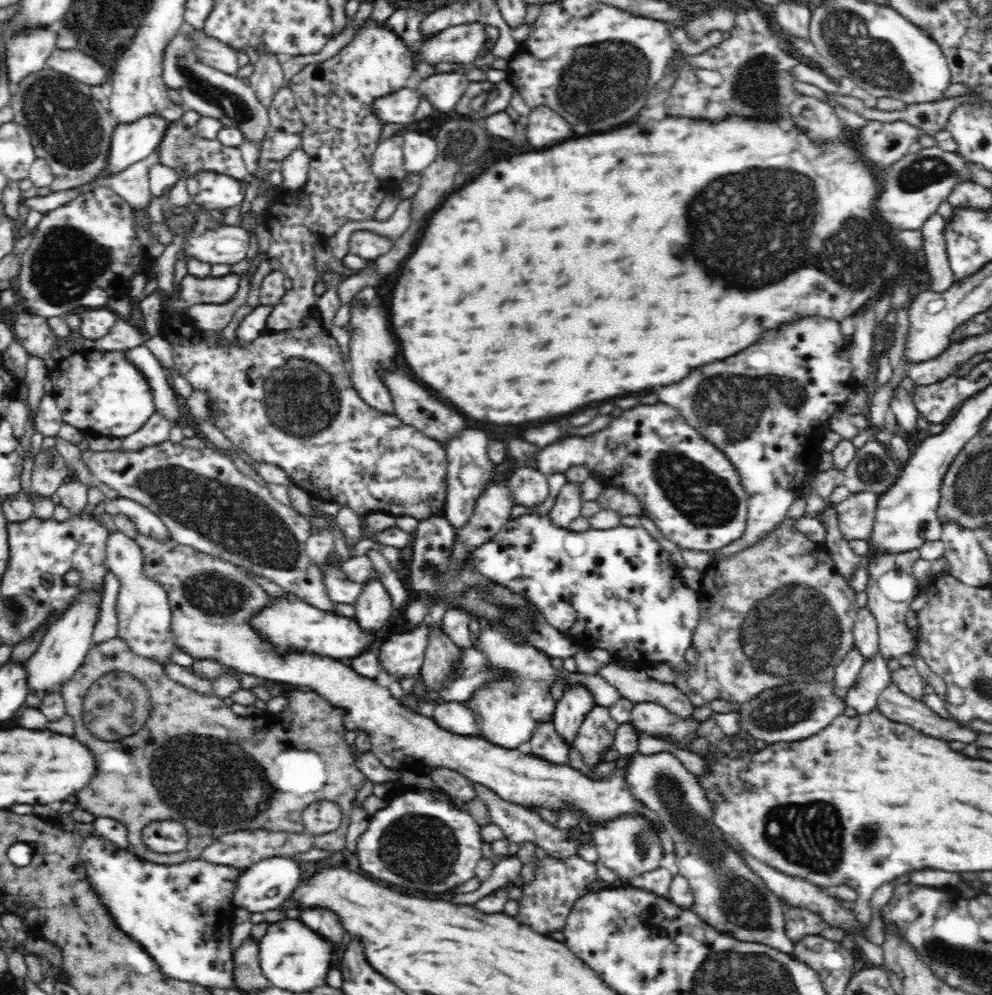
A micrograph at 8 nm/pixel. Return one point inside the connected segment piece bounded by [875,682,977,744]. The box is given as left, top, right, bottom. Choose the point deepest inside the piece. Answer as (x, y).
(893, 703)

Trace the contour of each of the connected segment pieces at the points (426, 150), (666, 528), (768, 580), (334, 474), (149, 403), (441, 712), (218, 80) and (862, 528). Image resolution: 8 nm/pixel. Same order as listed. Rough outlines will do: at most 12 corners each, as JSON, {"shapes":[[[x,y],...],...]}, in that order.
{"shapes":[[[416,128],[402,140],[406,174],[434,162],[437,142]],[[666,404],[563,435],[518,467],[586,467],[680,550],[745,533],[748,495]],[[784,519],[708,566],[688,698],[833,684],[857,591]],[[160,295],[209,421],[311,499],[444,512],[444,444],[364,402],[318,310],[222,344]],[[125,351],[57,358],[64,423],[123,439],[155,413]],[[462,702],[437,704],[432,720],[454,735],[478,736]],[[186,27],[163,82],[181,106],[238,128],[259,156],[268,107],[242,79],[198,60]],[[851,493],[835,506],[846,541],[870,537],[879,497]]]}

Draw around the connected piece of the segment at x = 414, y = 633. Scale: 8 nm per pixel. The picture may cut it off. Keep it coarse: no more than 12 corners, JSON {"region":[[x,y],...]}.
{"region":[[425,623],[382,638],[374,649],[397,682],[418,676]]}

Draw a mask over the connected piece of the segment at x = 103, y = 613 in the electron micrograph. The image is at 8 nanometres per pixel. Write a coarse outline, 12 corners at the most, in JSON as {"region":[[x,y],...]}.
{"region":[[110,570],[93,630],[94,645],[117,636],[115,604],[120,583]]}

